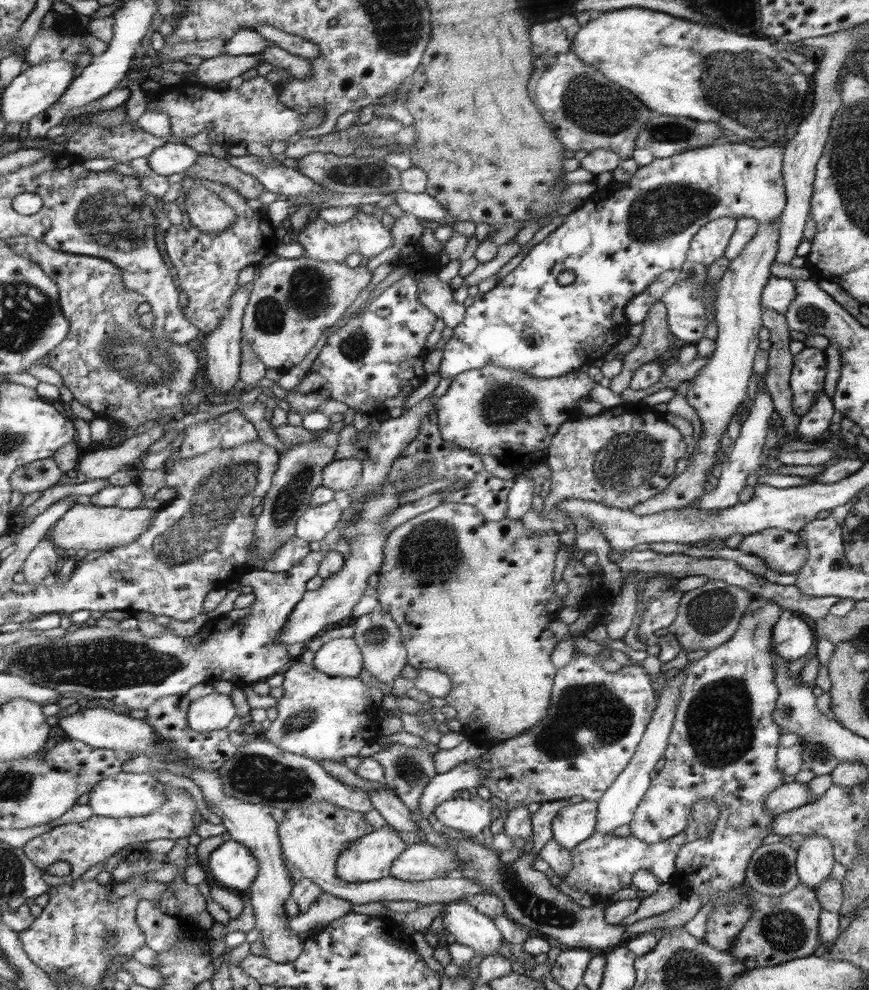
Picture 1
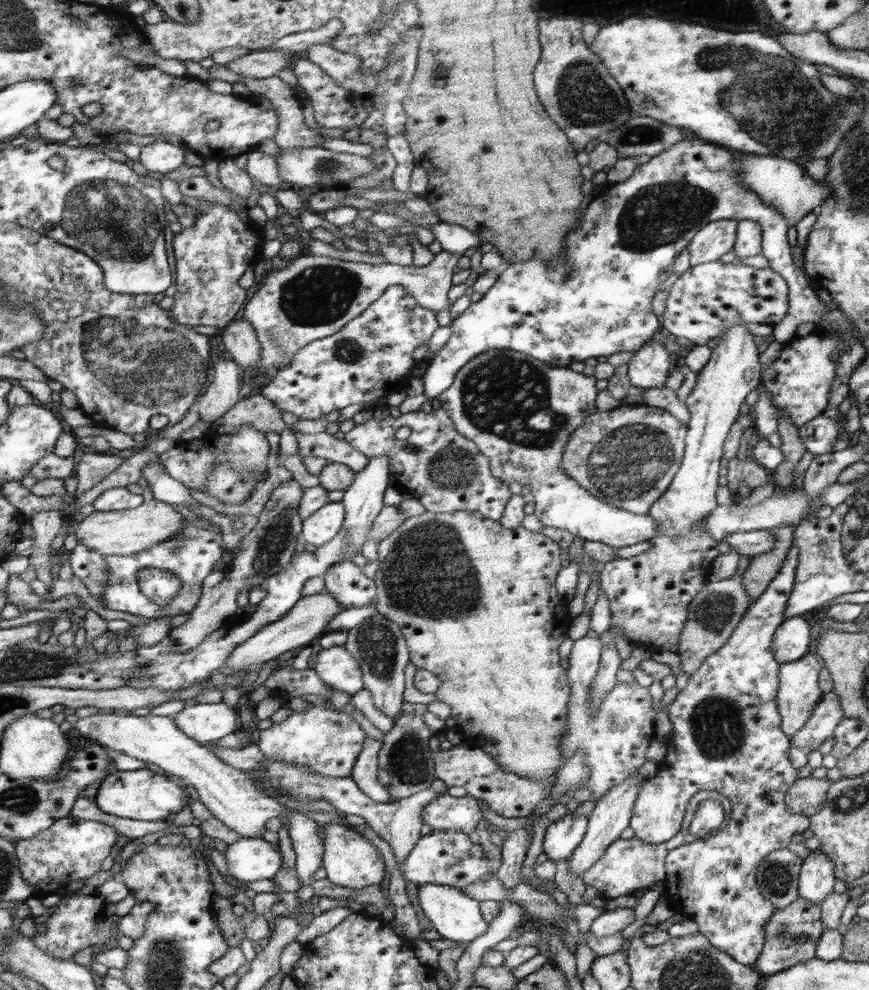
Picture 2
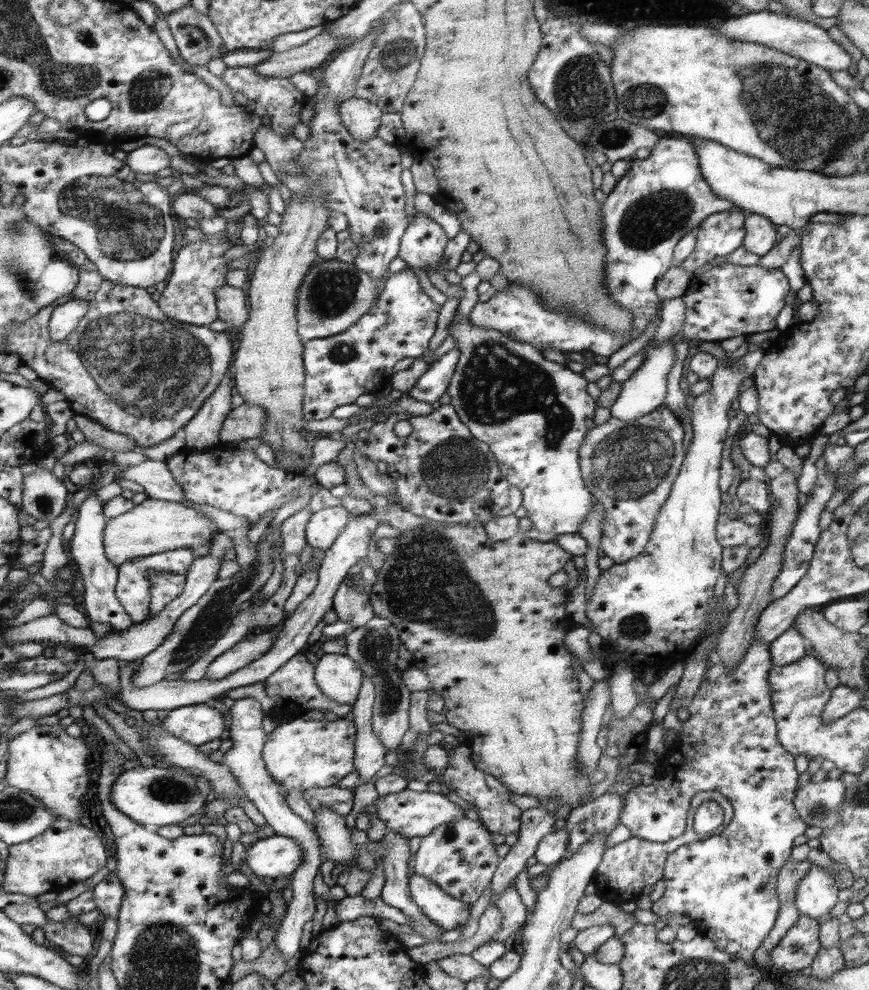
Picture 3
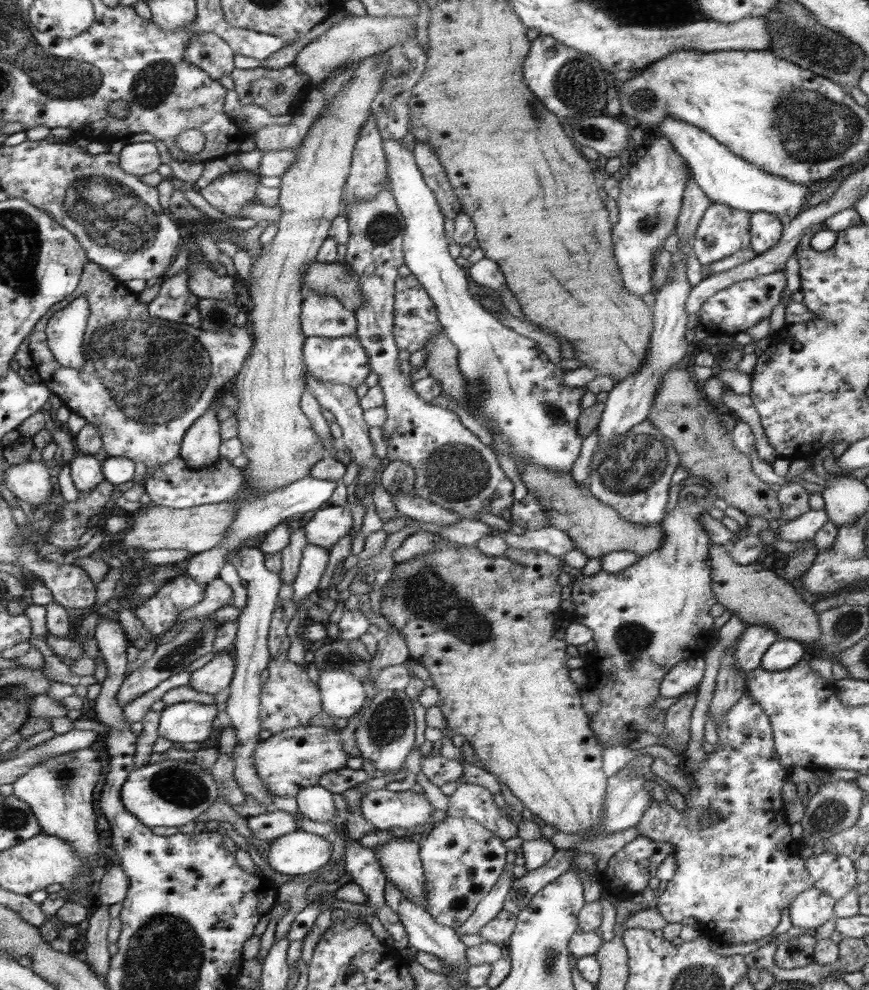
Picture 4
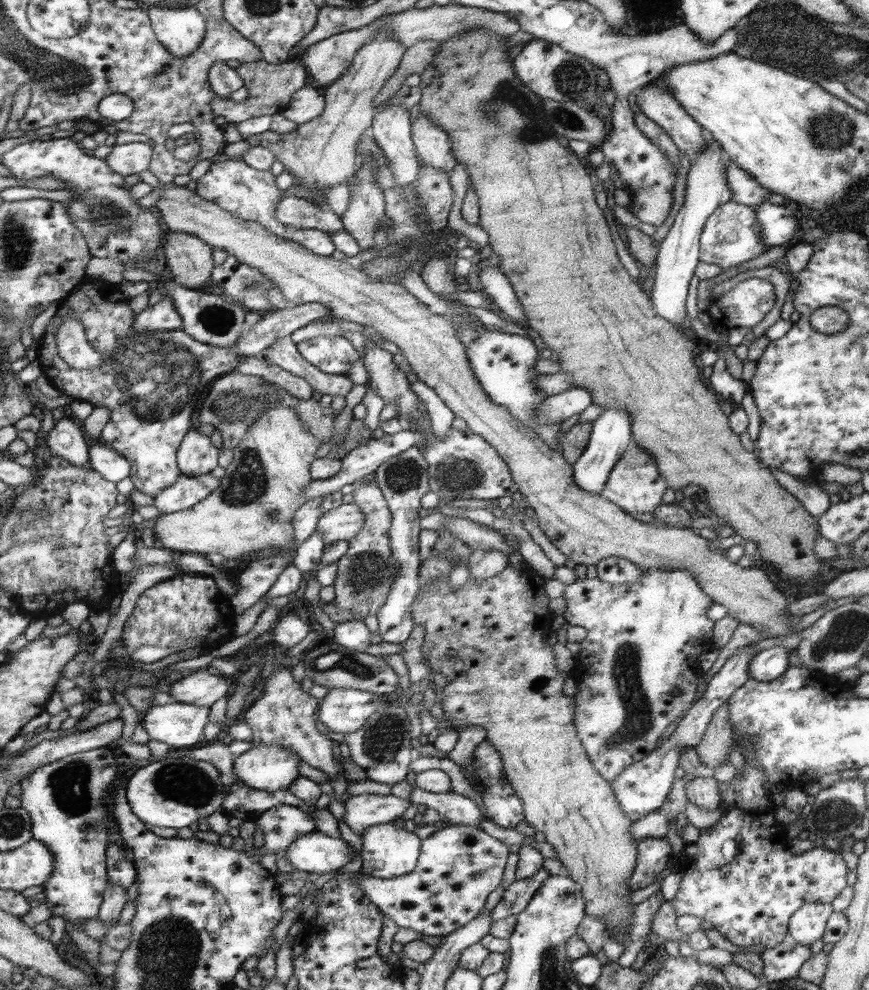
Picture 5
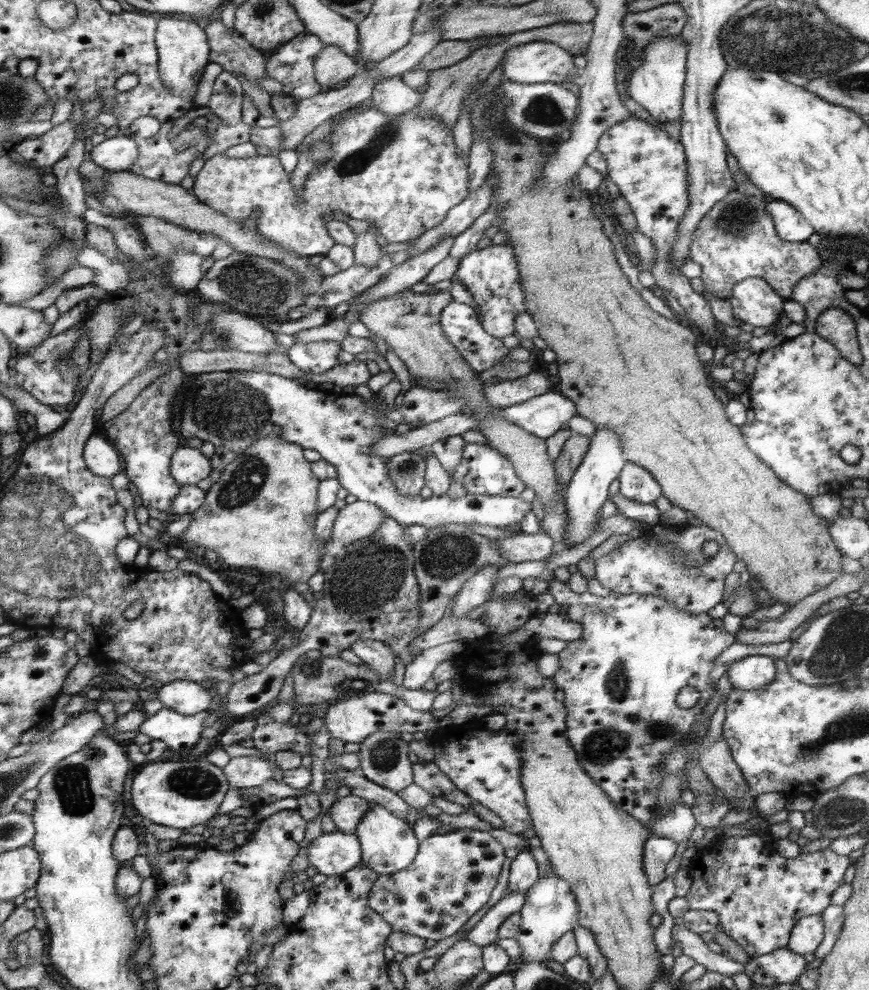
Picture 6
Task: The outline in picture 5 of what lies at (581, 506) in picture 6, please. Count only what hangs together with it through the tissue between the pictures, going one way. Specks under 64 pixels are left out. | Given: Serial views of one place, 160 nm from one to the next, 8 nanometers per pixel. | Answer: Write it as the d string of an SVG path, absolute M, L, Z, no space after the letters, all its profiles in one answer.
M611 408L592 423L592 431L581 457L573 464L573 479L582 490L590 494L601 494L614 466L621 460L633 440L632 419L621 408Z

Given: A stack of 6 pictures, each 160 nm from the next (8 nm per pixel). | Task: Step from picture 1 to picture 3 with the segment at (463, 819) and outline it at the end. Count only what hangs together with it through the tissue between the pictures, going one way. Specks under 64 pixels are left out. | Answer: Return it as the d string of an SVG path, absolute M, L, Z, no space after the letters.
M406 788L397 793L382 795L375 800L373 806L375 806L378 818L386 824L387 830L399 832L402 836L410 839L414 836L428 836L438 826L449 823L455 818L464 817L460 806L449 801L444 795L429 790L417 792Z

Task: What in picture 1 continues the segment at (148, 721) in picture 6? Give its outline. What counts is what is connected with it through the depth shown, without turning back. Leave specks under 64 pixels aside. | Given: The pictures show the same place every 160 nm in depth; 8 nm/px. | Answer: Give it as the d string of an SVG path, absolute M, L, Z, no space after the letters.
M216 692L198 698L191 702L187 710L189 727L200 734L222 730L234 720L236 716L234 706L230 696Z

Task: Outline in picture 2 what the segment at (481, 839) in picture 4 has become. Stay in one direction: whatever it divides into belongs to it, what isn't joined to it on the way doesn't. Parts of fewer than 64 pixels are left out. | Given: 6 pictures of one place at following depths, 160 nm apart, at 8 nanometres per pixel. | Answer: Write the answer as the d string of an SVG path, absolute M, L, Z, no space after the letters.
M433 831L419 838L409 857L401 865L403 877L418 885L439 884L463 890L465 886L480 880L488 872L482 846L470 842L464 831Z

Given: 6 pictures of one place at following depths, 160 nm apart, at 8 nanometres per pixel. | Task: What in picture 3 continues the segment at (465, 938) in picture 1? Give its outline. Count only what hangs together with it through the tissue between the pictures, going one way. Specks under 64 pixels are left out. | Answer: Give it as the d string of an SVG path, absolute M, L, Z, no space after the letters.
M409 874L409 891L414 903L444 931L463 930L472 910L470 905L451 898L436 883L421 874Z

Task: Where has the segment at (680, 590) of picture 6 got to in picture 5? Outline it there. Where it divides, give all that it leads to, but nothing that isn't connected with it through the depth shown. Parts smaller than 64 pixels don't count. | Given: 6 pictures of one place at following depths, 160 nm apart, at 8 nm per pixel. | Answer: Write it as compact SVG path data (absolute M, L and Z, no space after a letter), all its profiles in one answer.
M617 556L602 559L596 564L596 568L597 577L608 584L631 584L648 571L635 562L630 562L630 559Z

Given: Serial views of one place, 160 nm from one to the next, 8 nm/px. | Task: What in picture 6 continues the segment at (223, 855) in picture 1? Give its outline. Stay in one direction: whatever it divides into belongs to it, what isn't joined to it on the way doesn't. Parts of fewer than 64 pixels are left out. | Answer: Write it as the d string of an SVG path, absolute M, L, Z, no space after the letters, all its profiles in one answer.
M323 832L308 846L308 858L318 873L328 877L346 873L363 862L361 841L356 834Z

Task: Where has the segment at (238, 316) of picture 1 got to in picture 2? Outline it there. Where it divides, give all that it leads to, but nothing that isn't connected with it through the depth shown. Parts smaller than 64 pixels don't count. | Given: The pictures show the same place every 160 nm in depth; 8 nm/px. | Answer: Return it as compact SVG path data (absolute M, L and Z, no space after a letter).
M221 349L221 352L214 361L212 377L206 392L198 398L198 414L204 422L214 423L218 418L224 416L238 400L240 400L240 365L234 361L226 360L228 354Z

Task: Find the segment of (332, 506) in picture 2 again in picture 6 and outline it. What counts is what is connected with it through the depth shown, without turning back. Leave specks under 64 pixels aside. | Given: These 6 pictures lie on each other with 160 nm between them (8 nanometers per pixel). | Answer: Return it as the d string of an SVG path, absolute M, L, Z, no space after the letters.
M361 500L346 503L335 518L331 540L340 540L345 545L360 541L377 532L385 517L385 512L374 503Z

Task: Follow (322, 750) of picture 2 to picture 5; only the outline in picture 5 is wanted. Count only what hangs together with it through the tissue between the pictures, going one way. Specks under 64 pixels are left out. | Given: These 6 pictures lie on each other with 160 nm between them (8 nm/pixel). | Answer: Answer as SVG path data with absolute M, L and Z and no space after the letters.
M259 744L235 758L234 775L242 784L258 790L288 790L300 776L302 759L277 744Z

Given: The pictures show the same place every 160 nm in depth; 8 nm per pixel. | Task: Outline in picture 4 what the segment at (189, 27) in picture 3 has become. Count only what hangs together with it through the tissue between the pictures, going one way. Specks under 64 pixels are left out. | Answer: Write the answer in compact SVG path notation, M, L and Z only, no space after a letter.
M197 32L186 50L186 60L207 71L217 81L235 69L233 56L231 46L213 32Z

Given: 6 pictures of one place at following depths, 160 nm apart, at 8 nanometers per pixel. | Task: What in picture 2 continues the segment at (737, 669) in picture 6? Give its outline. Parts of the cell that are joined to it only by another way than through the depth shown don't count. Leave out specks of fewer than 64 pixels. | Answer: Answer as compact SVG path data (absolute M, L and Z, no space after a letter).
M801 617L784 619L773 637L772 653L778 663L796 662L810 652L810 624Z

